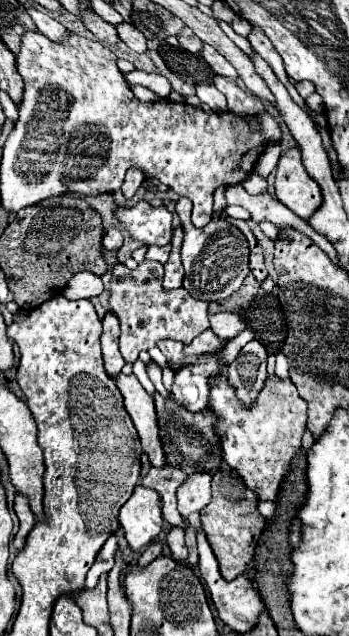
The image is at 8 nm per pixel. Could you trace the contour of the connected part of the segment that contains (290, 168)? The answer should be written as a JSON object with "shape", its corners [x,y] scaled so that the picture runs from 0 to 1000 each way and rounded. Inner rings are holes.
{"shape":[[[825,234],[802,244],[785,294],[791,313],[865,344],[888,341],[888,335],[923,319],[911,288],[865,266],[854,234]]]}

